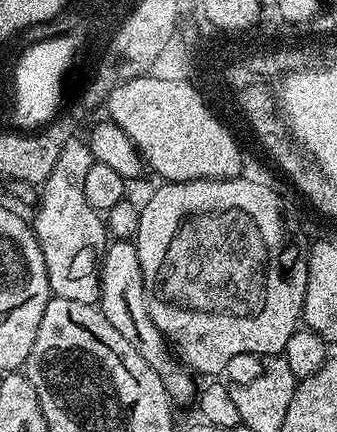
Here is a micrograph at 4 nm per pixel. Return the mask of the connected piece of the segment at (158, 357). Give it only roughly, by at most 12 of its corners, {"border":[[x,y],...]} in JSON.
{"border":[[113,239],[100,266],[98,307],[162,377],[173,405],[197,399],[148,316],[131,239]]}

